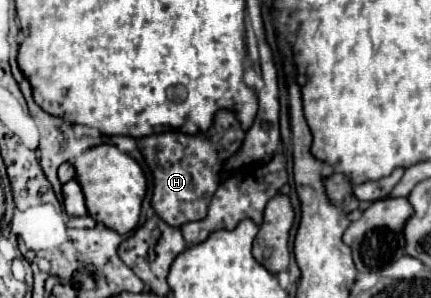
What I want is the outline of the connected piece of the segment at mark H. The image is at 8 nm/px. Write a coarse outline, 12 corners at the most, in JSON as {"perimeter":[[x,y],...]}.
{"perimeter":[[233,111],[209,131],[137,139],[153,209],[199,221],[245,137]]}

